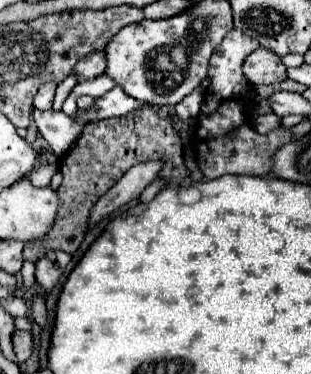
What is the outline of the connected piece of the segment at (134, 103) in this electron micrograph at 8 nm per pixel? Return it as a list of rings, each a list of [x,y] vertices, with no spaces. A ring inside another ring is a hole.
[[[114,86],[110,92],[106,92],[102,98],[96,100],[96,110],[88,110],[88,112],[78,110],[76,116],[84,118],[86,122],[94,122],[112,116],[124,116],[130,110],[138,110],[138,106],[146,106],[146,104],[128,96],[122,86]]]

